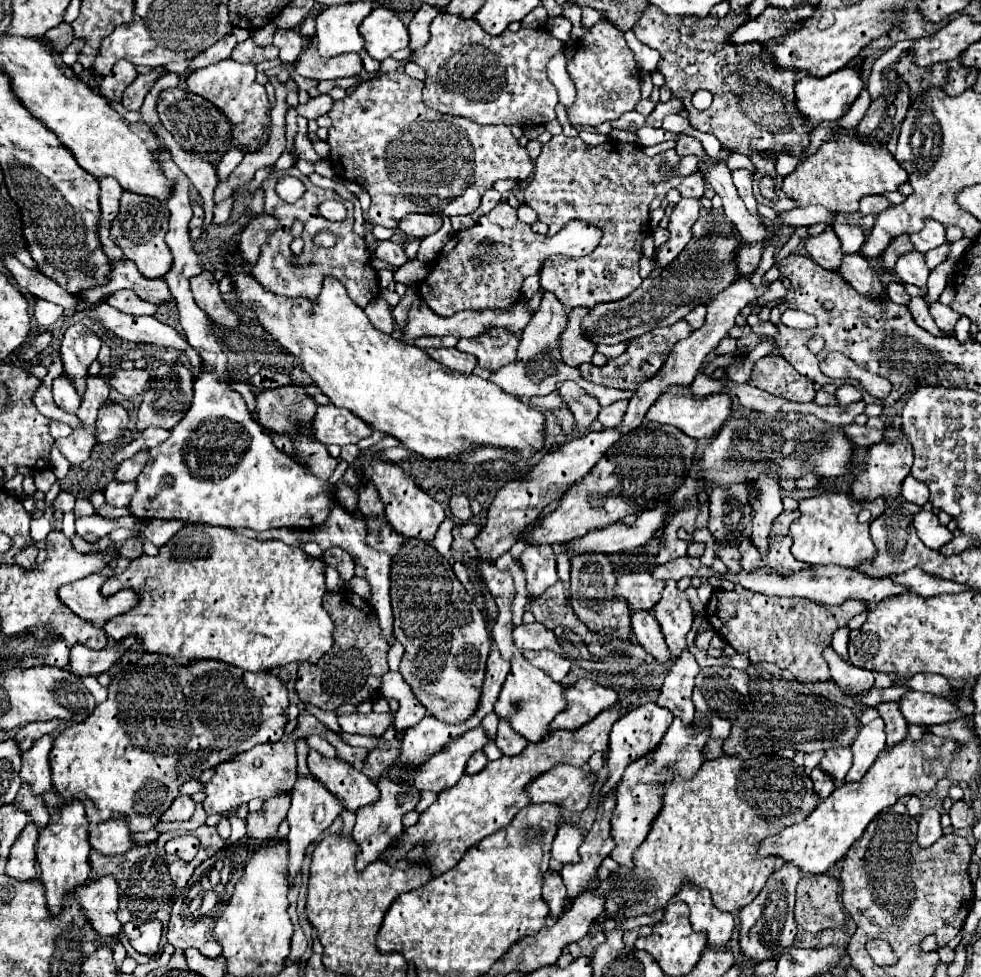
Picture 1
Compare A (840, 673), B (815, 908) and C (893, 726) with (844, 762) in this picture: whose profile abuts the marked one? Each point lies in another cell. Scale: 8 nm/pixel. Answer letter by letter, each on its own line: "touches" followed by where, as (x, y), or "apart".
A: apart
B: apart
C: apart

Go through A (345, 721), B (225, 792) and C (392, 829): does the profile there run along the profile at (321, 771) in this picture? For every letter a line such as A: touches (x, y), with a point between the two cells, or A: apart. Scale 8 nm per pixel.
A: apart
B: touches (345, 761)
C: touches (372, 802)

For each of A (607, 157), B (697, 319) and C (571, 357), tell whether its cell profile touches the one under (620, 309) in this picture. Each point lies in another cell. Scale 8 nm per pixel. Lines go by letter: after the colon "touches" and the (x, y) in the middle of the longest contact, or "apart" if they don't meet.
A: touches (617, 299)
B: touches (694, 308)
C: touches (583, 333)

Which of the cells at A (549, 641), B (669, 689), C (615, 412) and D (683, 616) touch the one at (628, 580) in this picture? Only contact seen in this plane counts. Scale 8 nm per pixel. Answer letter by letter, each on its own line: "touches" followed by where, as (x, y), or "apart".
A: apart
B: apart
C: apart
D: touches (661, 596)

